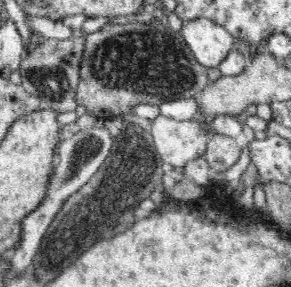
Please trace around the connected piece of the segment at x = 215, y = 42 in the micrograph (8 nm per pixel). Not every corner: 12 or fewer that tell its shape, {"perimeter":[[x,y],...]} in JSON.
{"perimeter":[[208,18],[184,20],[180,32],[198,63],[218,64],[237,44]]}

